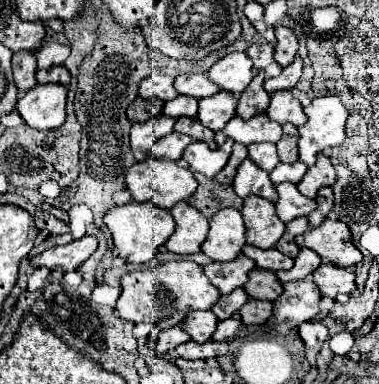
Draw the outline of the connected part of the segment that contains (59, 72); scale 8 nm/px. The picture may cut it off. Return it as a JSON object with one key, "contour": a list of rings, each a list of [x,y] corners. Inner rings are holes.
{"contour":[[[53,66],[47,70],[37,70],[37,82],[57,82],[57,84],[69,84],[69,70],[65,66]]]}

